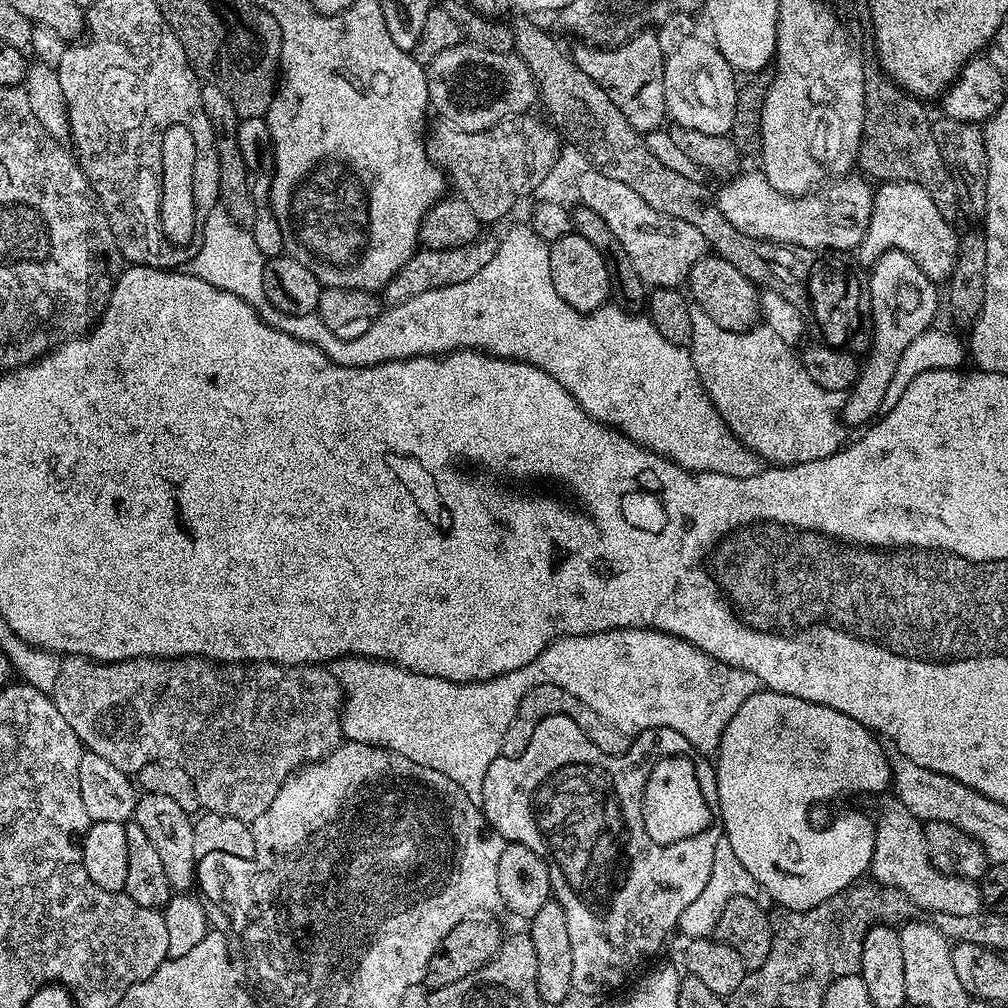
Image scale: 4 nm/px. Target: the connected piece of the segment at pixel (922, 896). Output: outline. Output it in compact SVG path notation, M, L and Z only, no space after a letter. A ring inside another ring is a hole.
M895 798L882 801L880 813L874 816L870 876L877 885L906 893L915 907L917 904L928 912L976 914L982 908L979 883L935 868L928 855L928 844L924 841L924 824Z

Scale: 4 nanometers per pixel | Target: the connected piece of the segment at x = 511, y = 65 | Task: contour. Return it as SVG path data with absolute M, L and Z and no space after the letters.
M467 42L456 44L450 50L442 50L426 65L428 73L428 103L440 115L441 121L462 132L481 132L495 126L499 120L525 115L532 103L537 103L536 79L530 74L528 64L515 54L491 53Z

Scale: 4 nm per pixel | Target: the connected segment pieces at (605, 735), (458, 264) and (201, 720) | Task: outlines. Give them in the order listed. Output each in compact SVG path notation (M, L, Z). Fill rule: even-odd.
M539 684L531 688L520 700L518 714L514 718L514 722L510 722L510 726L506 730L506 736L502 738L501 756L522 754L524 745L532 737L532 732L538 726L538 722L542 722L542 718L563 715L570 717L586 734L586 738L590 738L590 742L594 742L594 746L598 746L598 750L602 750L602 754L623 756L624 751L628 749L629 737L625 733L619 732L616 728L610 727L601 716L594 714L581 700L574 698L574 694L570 694L553 684Z
M487 234L477 237L462 247L450 247L446 250L421 249L413 252L412 257L398 270L398 274L387 286L382 289L383 303L391 306L393 304L405 304L410 298L418 294L426 293L427 290L440 289L442 286L456 285L458 282L469 281L478 274L483 266L486 266L497 254L499 239Z
M65 655L60 661L57 681L50 693L54 706L62 718L74 730L81 745L87 751L98 754L98 758L106 758L110 766L118 766L118 770L135 774L142 770L144 764L155 760L163 760L176 764L194 782L194 790L198 790L200 807L205 813L217 812L220 815L233 816L245 822L257 820L270 806L278 794L278 790L293 772L321 760L328 755L337 744L341 743L340 714L342 711L342 693L340 684L331 671L319 663L314 664L277 664L272 665L268 660L259 661L260 676L248 672L249 665L244 662L217 662L206 660L202 656L139 656L133 660L117 660L115 662L97 662L86 656Z

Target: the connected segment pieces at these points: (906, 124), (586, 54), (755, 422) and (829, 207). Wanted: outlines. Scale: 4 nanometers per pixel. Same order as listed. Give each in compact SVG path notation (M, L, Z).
M869 67L864 78L864 125L858 157L865 168L863 171L869 177L877 176L877 181L908 180L922 186L922 190L930 194L934 206L938 206L938 214L952 222L960 212L958 190L954 190L954 178L950 178L938 142L934 142L933 121L928 120L928 112L920 104L923 103L917 97L909 96L879 67Z
M645 30L632 40L627 40L619 48L593 48L591 46L576 46L570 55L577 66L626 114L630 126L641 134L657 131L660 124L666 120L664 106L664 62L666 54L662 46L658 46L655 31Z
M693 307L691 313L692 364L700 375L700 383L712 400L717 414L741 440L745 449L755 452L761 461L771 462L776 466L814 462L818 458L826 458L840 451L846 440L845 425L838 419L841 397L815 384L804 369L801 357L797 353L795 356L792 353L795 351L786 342L782 342L782 338L778 338L774 330L767 326L757 326L749 328L747 332L728 332L712 321L712 317L702 309Z
M756 170L739 176L721 183L724 185L720 193L715 193L714 203L732 225L738 230L749 232L751 236L774 240L778 244L813 250L835 250L844 254L847 248L859 249L868 233L868 223L872 221L874 188L867 184L869 181L863 175L844 176L829 188L820 186L795 198L770 186L763 171Z

